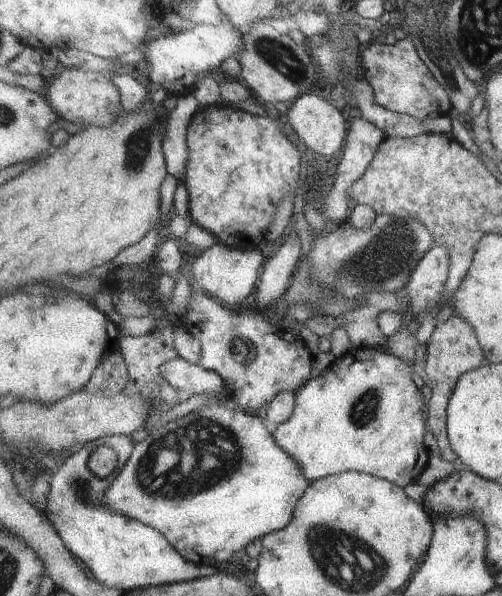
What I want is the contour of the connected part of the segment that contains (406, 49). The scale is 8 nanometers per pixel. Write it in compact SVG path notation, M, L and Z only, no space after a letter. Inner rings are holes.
M401 36L394 45L390 45L388 41L378 44L370 42L361 51L360 57L364 68L364 79L372 86L375 100L383 108L421 120L430 112L435 112L439 116L447 116L450 120L452 138L475 156L481 153L478 145L471 142L467 130L461 126L461 120L449 114L451 112L450 97L442 85L434 79L426 64L423 64L423 59L419 56L418 48L415 48L411 37Z

